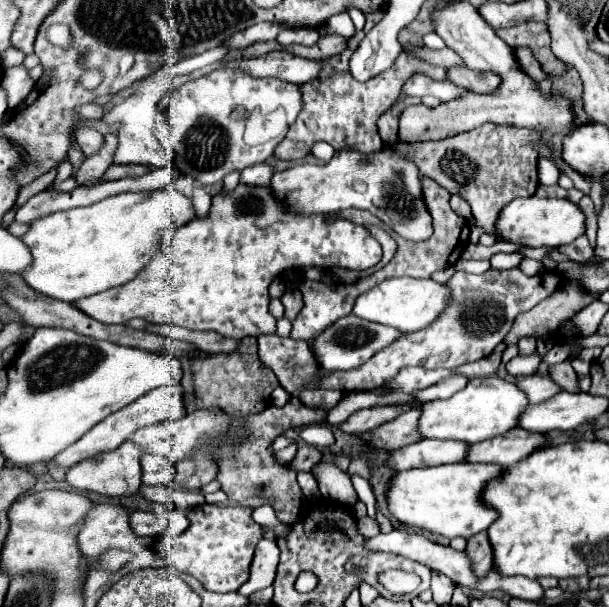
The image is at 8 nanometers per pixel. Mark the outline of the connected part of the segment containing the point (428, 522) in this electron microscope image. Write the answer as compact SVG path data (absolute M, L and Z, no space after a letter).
M442 464L434 468L412 468L408 472L398 472L386 482L386 500L390 516L400 524L426 530L430 534L452 538L472 538L478 532L488 530L496 520L496 512L486 508L480 500L484 484L504 472L496 464Z

